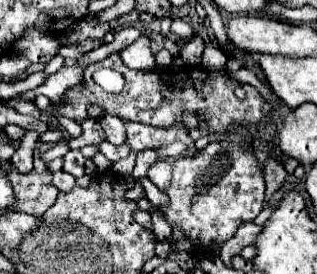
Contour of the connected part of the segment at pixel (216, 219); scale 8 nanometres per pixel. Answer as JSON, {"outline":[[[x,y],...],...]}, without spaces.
{"outline":[[[229,133],[227,139],[209,143],[195,159],[179,157],[173,163],[173,179],[165,189],[171,203],[161,207],[171,225],[179,225],[193,239],[195,251],[205,253],[211,243],[225,243],[243,221],[251,221],[263,209],[265,177],[257,151],[241,133]]]}

